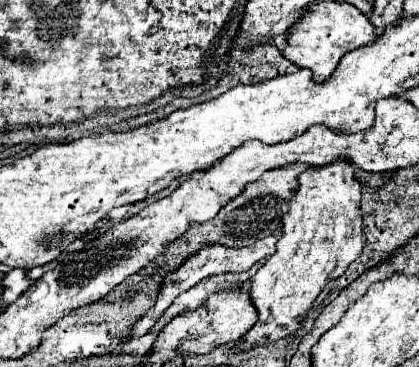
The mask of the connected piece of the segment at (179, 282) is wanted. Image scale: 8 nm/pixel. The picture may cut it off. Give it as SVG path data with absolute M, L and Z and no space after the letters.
M277 228L271 236L267 236L267 238L263 238L263 240L259 240L259 242L255 242L253 246L247 246L247 248L223 248L223 246L211 246L211 248L207 248L207 250L203 250L203 252L197 252L195 256L191 256L179 270L175 270L175 274L171 274L171 276L167 276L167 280L163 282L163 292L159 292L159 300L157 300L157 304L155 304L155 308L151 308L151 312L147 314L147 316L143 316L143 320L139 320L139 324L135 324L135 338L139 338L139 336L143 336L143 334L147 334L151 328L153 328L153 324L161 318L161 314L165 312L165 308L169 308L169 304L181 294L181 292L185 292L185 290L189 290L189 288L193 288L197 282L201 282L203 278L207 278L207 276L213 276L213 274L227 274L227 272L245 272L245 270L249 270L255 262L259 262L259 260L265 260L265 258L269 258L273 252L275 252L275 244L277 244L277 240L279 240L279 236L283 234L283 230L281 228Z

